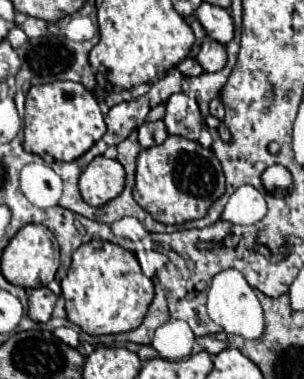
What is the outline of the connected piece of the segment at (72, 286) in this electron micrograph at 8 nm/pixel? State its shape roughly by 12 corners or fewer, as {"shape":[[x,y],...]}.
{"shape":[[105,240],[73,252],[67,318],[93,336],[137,328],[153,282]]}

